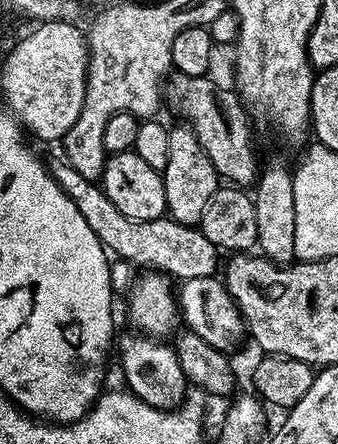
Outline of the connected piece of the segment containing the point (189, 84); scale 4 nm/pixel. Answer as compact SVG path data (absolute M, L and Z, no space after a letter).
M172 73L166 79L166 103L181 115L183 122L191 127L198 145L206 149L206 157L214 165L221 180L241 189L248 189L258 178L256 151L252 148L250 116L235 90L219 87L208 75L190 77Z

